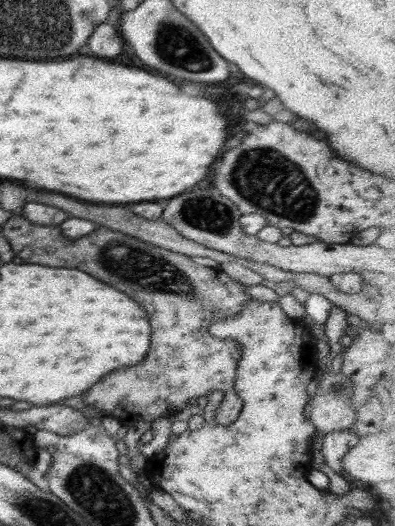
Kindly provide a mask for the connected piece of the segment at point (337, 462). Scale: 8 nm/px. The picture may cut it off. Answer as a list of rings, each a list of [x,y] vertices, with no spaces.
[[[354,427],[342,432],[326,433],[321,448],[326,466],[330,466],[336,473],[342,474],[343,456],[346,456],[346,453],[356,446],[359,439]]]

